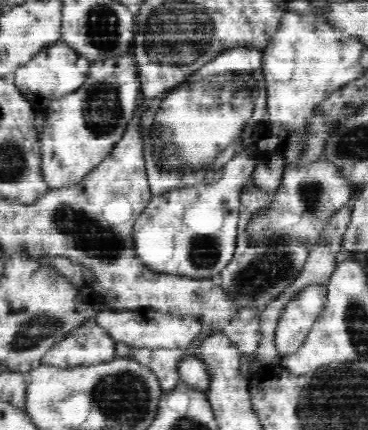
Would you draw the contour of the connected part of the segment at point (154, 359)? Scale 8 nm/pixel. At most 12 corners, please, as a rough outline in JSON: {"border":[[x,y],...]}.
{"border":[[217,325],[204,328],[188,349],[132,348],[128,357],[159,377],[163,393],[182,383],[178,363],[194,356]]}

